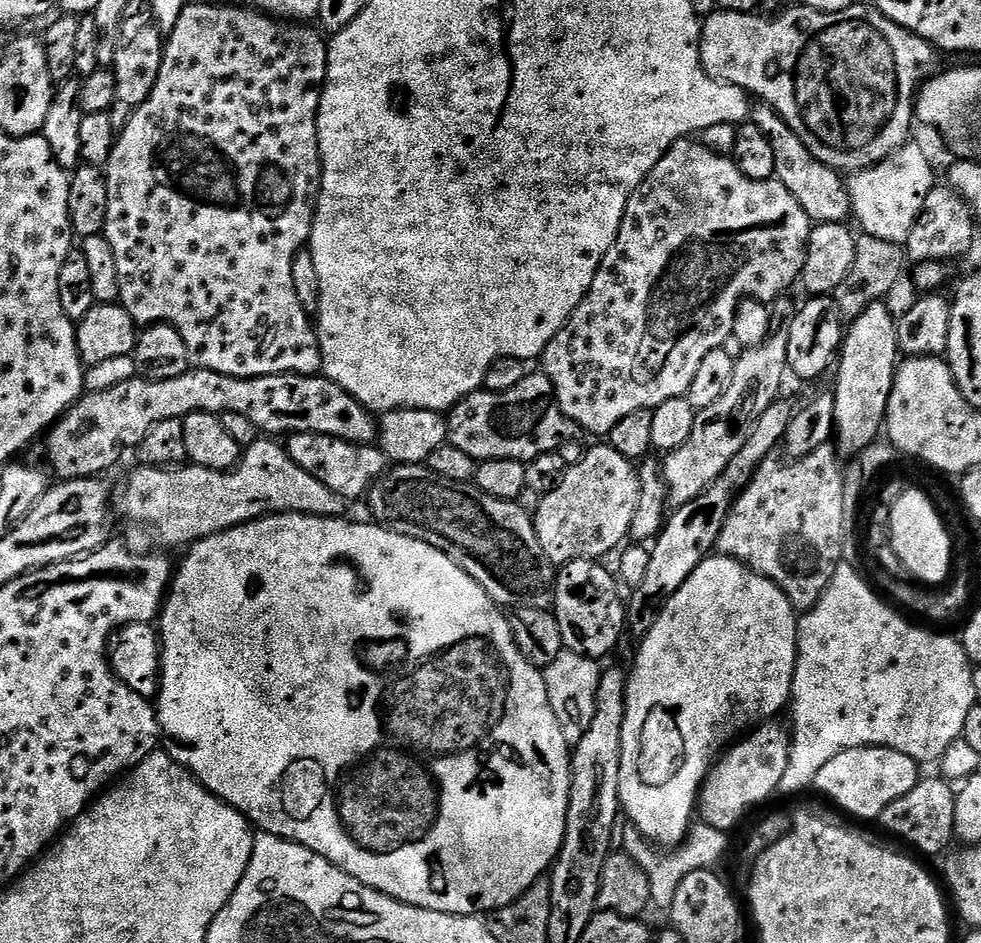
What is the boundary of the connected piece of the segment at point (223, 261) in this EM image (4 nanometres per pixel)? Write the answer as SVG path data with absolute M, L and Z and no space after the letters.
M189 2L175 27L167 33L162 70L154 90L150 90L150 98L142 102L126 126L119 129L116 145L112 147L106 165L110 206L106 208L106 226L102 235L110 242L118 265L118 303L137 326L166 323L178 330L188 347L189 361L195 367L214 370L218 374L238 378L287 372L295 376L314 376L324 367L313 317L309 309L298 302L298 290L294 290L294 260L311 241L316 201L320 198L322 162L318 142L318 110L324 83L328 81L329 41L323 31L308 27L312 26L304 22L285 22L252 6L235 8L232 4Z

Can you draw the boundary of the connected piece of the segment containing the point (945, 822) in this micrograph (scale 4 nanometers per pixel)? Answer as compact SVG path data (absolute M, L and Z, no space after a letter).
M922 778L910 794L898 798L898 802L890 802L886 810L880 815L879 823L884 824L888 832L893 832L900 840L913 844L920 852L928 856L936 856L939 852L947 853L955 837L955 800L957 789L948 780L937 778L928 780Z

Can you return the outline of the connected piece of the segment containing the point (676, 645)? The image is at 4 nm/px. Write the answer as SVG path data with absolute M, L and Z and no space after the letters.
M713 554L701 562L698 570L694 570L694 574L690 574L690 578L686 578L684 585L668 599L668 603L660 611L652 629L639 641L640 653L637 654L636 661L632 664L632 672L627 673L628 697L626 698L626 718L622 726L620 807L627 823L633 824L648 839L648 843L655 844L664 850L672 850L683 844L689 828L693 827L694 817L698 812L700 789L703 788L704 780L712 770L714 757L721 751L720 739L723 736L739 737L741 734L747 733L750 726L771 721L773 718L779 717L776 715L783 708L789 707L792 699L794 670L797 665L798 642L800 641L796 636L797 627L798 613L786 598L786 594L774 581L760 576L757 572L747 568L745 564L739 564L737 560L732 560L728 556Z

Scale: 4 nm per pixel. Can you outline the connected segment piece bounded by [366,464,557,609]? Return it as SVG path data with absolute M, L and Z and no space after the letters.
M397 464L377 478L368 491L366 503L372 511L373 521L442 550L442 554L466 570L466 574L470 574L470 578L474 578L474 582L478 582L478 586L482 586L497 604L517 608L553 607L557 569L546 558L542 542L538 542L529 509L520 508L517 501L490 498L490 494L476 487L475 483L450 482L450 478L442 478L442 474L434 474L434 470L422 464Z

